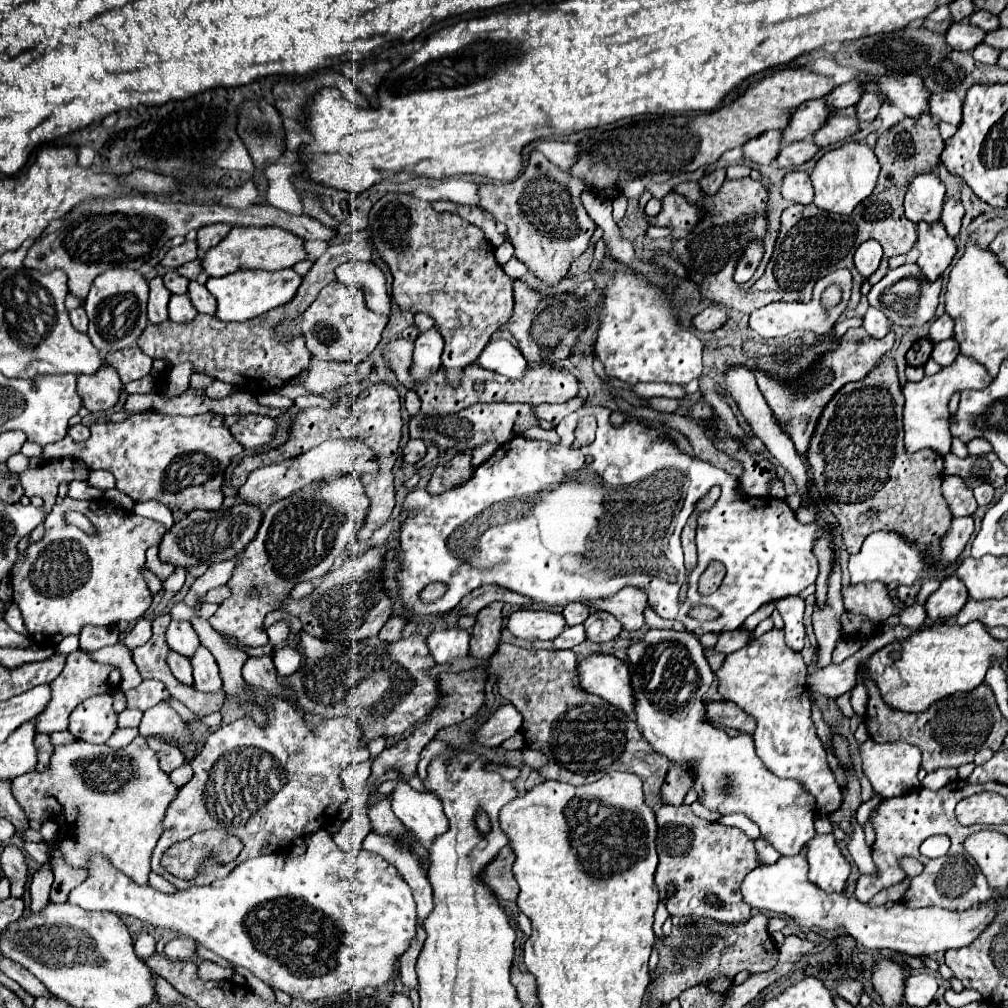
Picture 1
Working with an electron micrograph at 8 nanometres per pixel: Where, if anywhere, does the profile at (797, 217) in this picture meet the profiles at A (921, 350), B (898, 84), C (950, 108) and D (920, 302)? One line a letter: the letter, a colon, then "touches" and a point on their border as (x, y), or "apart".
A: apart
B: touches (918, 117)
C: touches (931, 116)
D: touches (881, 278)

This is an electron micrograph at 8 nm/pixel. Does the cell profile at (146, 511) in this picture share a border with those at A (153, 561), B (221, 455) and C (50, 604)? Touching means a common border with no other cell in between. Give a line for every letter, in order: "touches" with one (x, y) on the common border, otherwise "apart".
A: apart
B: touches (158, 502)
C: touches (150, 518)

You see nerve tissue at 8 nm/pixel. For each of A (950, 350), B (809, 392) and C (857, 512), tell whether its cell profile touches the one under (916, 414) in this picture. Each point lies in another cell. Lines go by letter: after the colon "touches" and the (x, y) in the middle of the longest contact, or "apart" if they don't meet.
A: touches (951, 362)
B: apart
C: touches (903, 432)

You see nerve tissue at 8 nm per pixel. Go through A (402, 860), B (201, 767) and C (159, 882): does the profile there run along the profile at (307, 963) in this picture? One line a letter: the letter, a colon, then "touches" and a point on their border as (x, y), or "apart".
A: touches (402, 878)
B: touches (231, 872)
C: touches (161, 891)

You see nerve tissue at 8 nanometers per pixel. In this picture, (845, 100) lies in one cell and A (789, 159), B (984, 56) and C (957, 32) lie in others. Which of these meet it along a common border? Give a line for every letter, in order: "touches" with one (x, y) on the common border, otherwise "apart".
A: apart
B: apart
C: apart

